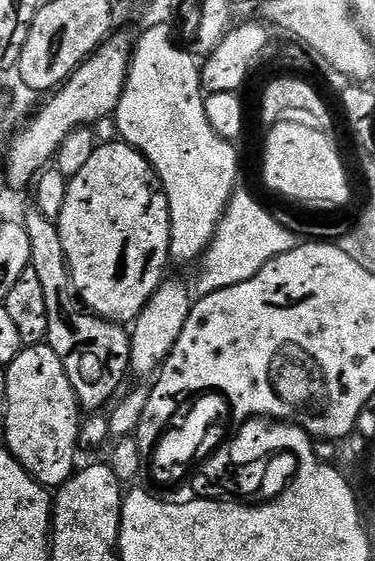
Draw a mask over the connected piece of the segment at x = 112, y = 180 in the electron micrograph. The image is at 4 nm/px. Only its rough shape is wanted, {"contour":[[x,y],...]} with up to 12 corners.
{"contour":[[103,141],[56,225],[87,310],[133,323],[171,265],[150,162]]}

